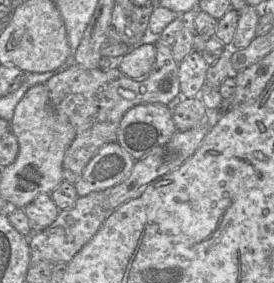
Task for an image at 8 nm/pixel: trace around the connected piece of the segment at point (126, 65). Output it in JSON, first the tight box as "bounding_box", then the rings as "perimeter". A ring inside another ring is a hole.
{"bounding_box":[119,39,156,79],"perimeter":[[[146,39],[119,59],[119,69],[132,79],[145,78],[156,61],[154,40]]]}

